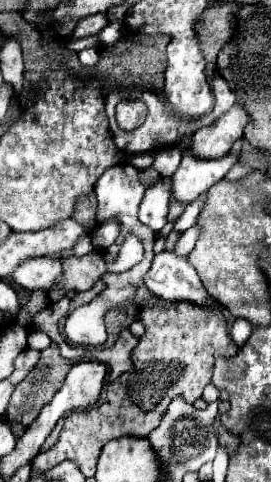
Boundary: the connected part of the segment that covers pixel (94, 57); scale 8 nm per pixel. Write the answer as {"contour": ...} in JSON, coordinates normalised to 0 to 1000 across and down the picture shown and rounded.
{"contour":[[[310,100],[288,108],[288,120],[310,141],[347,141],[362,133],[362,104],[354,100]]]}

